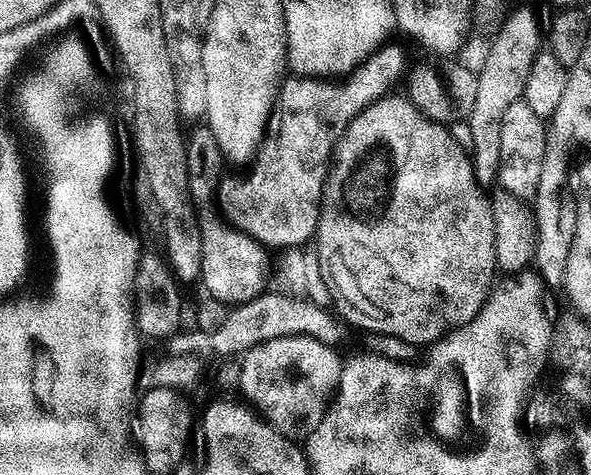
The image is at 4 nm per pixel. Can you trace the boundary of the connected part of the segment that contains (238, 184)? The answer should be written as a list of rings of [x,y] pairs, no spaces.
[[[387,42],[376,48],[362,64],[356,65],[355,68],[352,68],[342,78],[320,78],[317,76],[296,76],[291,74],[280,83],[278,93],[275,97],[275,106],[271,110],[271,118],[267,121],[267,131],[264,132],[263,140],[260,141],[259,147],[250,161],[250,164],[252,163],[251,169],[244,176],[224,175],[219,182],[217,208],[223,219],[235,231],[241,232],[245,236],[250,236],[251,239],[267,250],[272,250],[271,248],[281,248],[279,250],[298,249],[300,246],[306,245],[314,237],[319,227],[319,205],[323,203],[323,185],[327,182],[327,174],[331,171],[331,161],[334,157],[335,149],[339,147],[339,141],[345,136],[347,127],[353,122],[353,118],[357,118],[357,114],[361,114],[361,110],[365,110],[373,102],[377,102],[383,96],[388,95],[392,91],[391,84],[397,83],[402,78],[403,71],[407,68],[407,56],[403,53],[402,46],[391,43]]]

